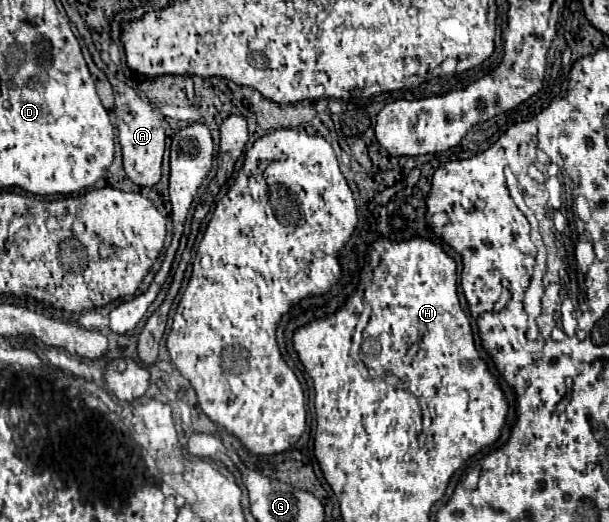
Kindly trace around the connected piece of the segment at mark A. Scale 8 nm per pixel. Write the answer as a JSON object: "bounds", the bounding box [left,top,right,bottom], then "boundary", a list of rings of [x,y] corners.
{"bounds":[111,79,166,187],"boundary":[[[113,79],[111,85],[115,93],[115,115],[123,151],[123,169],[135,185],[153,187],[161,179],[161,159],[165,151],[166,127],[163,115],[149,101],[141,99],[129,85],[117,79]]]}

